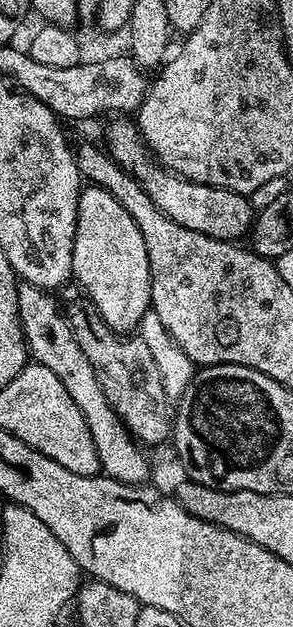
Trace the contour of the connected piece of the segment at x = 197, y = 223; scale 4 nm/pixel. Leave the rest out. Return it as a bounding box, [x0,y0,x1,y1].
[104,116,254,242]

